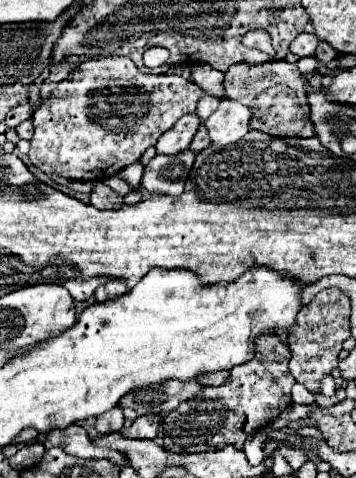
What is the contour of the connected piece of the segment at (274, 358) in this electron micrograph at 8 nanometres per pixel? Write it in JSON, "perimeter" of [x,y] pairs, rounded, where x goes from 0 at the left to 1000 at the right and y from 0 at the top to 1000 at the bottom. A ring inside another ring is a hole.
{"perimeter":[[[747,690],[747,699],[725,703],[713,749],[691,762],[657,766],[646,774],[646,791],[624,808],[573,808],[567,820],[584,820],[590,833],[551,833],[511,841],[494,858],[472,862],[455,879],[461,900],[461,933],[483,946],[579,946],[618,941],[635,929],[669,933],[680,941],[685,921],[747,895],[770,874],[787,870],[815,849],[815,816],[826,791],[809,774],[815,732],[770,690]]]}

